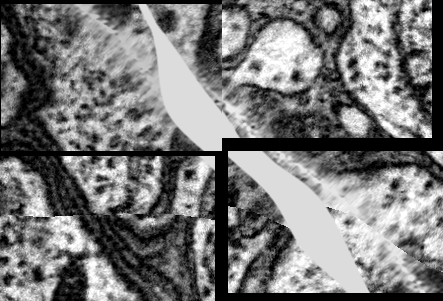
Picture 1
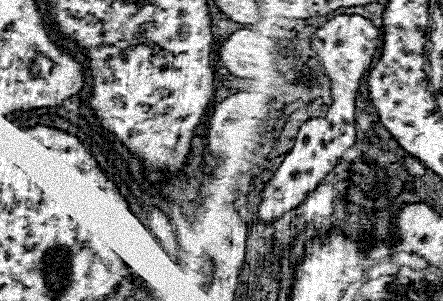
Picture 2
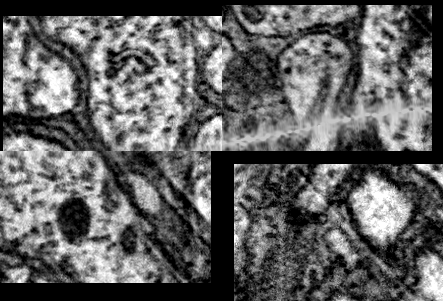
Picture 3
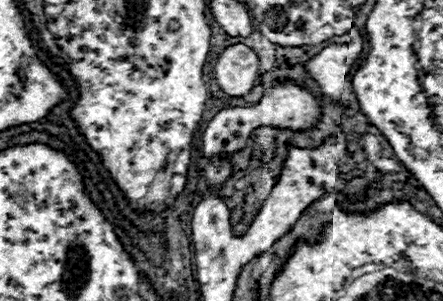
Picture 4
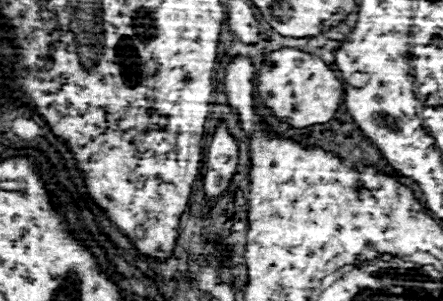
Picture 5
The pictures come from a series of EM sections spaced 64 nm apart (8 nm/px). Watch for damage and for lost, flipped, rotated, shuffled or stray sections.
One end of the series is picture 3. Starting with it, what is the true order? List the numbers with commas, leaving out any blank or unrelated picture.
3, 2, 4, 1, 5

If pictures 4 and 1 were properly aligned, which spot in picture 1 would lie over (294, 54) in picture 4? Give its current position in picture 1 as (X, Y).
(291, 5)

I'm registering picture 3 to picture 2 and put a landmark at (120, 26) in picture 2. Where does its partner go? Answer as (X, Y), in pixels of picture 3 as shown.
(106, 43)

